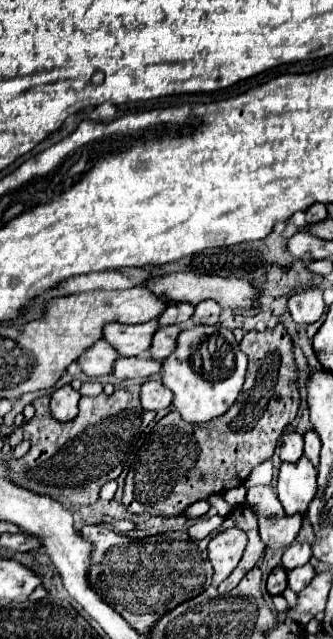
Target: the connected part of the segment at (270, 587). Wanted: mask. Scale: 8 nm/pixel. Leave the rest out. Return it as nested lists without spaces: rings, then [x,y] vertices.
[[[277,566],[267,580],[267,592],[275,596],[281,594],[285,588],[287,588],[287,570],[283,570],[283,566]]]

